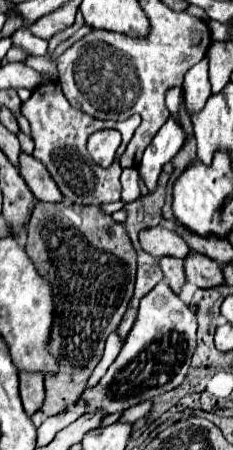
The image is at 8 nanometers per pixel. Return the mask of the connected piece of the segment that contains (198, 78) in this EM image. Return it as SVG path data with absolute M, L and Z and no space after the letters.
M207 58L201 60L197 66L193 66L185 74L183 92L185 92L187 114L189 116L197 114L205 106L207 98L211 96L211 84L209 84L209 76L207 76Z

